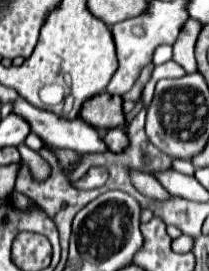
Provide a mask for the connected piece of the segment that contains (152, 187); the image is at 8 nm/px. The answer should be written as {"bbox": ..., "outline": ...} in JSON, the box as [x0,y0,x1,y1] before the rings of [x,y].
{"bbox":[133,172,169,200],"outline":[[[133,172],[133,184],[139,192],[143,192],[145,196],[149,198],[157,198],[157,200],[165,200],[169,198],[167,190],[149,174],[139,174],[139,172]]]}

